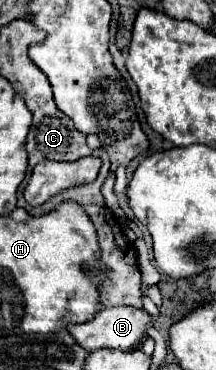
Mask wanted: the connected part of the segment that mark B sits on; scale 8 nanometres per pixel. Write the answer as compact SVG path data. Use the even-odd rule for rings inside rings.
M117 305L117 307L107 307L103 311L99 311L91 321L81 323L81 325L73 325L69 327L71 335L77 339L77 343L81 343L81 347L85 347L87 351L97 351L103 347L111 347L111 349L119 349L119 351L129 351L133 349L137 343L143 343L149 333L147 327L151 325L151 315L141 307L129 307L129 305Z

